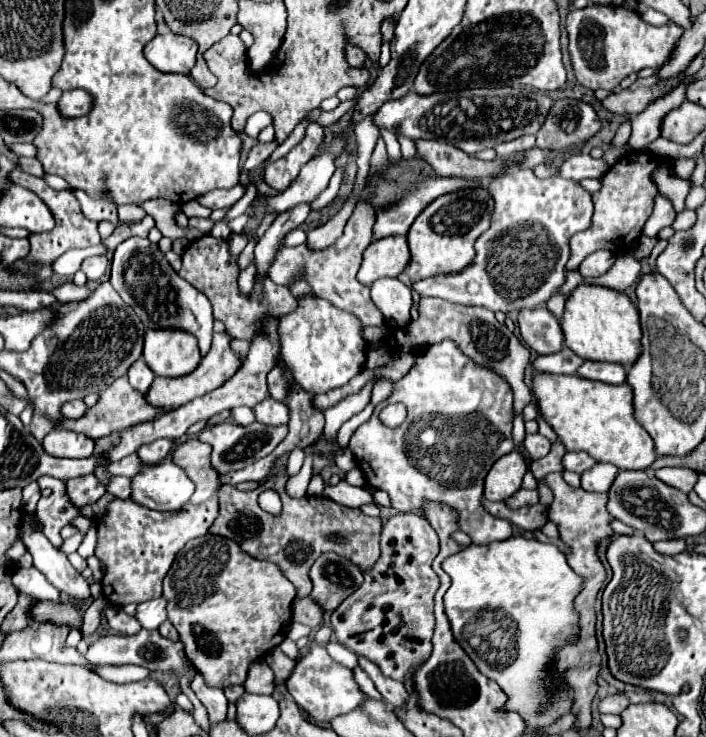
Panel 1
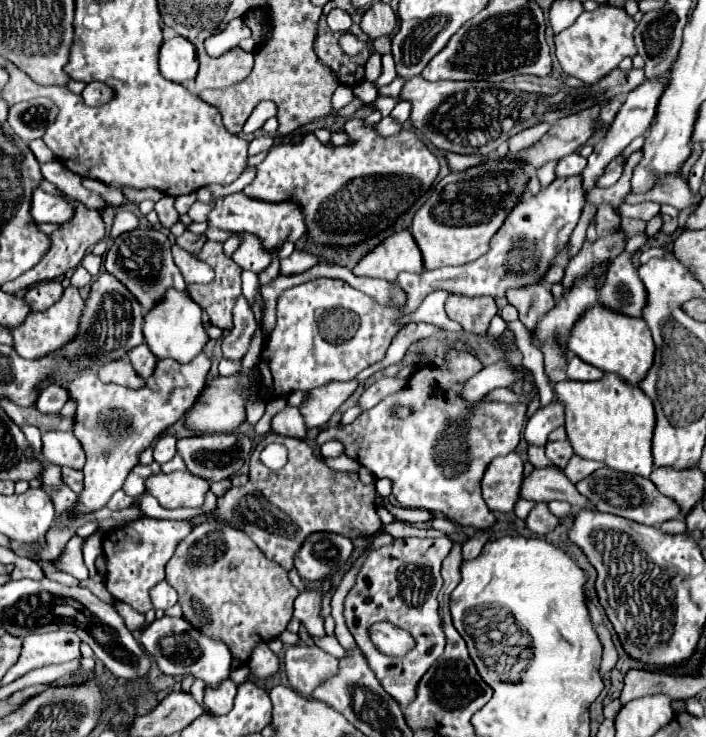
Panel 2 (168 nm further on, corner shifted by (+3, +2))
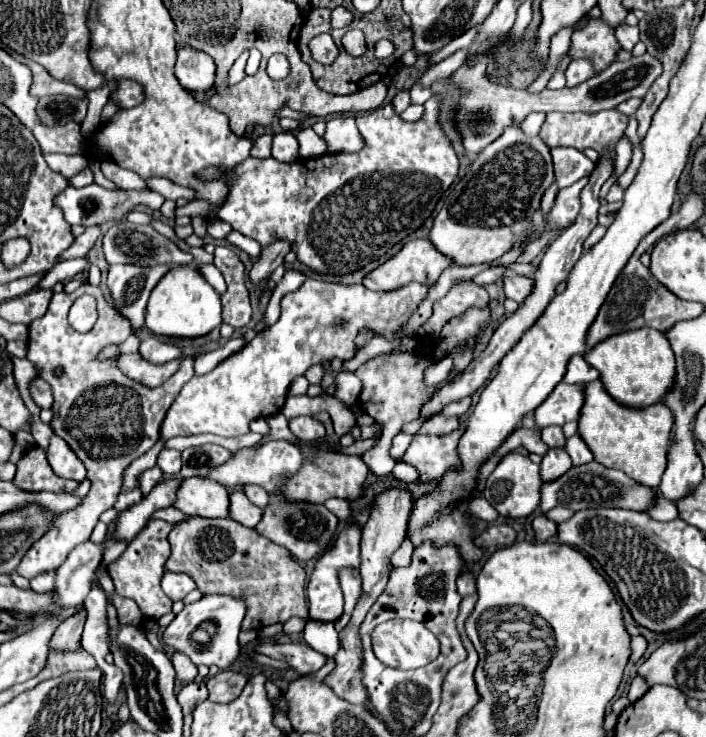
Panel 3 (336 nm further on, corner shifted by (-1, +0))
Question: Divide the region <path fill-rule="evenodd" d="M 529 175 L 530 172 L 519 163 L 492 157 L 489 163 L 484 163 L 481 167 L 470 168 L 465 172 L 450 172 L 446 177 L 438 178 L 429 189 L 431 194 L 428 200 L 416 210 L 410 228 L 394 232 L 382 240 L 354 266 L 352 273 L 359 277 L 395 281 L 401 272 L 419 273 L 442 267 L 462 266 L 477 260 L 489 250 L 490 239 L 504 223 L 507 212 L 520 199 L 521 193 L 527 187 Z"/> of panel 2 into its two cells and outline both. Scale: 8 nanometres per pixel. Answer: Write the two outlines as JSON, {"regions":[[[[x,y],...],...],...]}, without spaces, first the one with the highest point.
{"regions":[[[[492,157],[489,163],[481,167],[470,168],[465,172],[450,172],[442,179],[438,178],[435,185],[429,189],[430,197],[412,218],[409,231],[421,253],[424,271],[442,267],[455,267],[468,264],[483,256],[489,250],[489,241],[504,223],[507,212],[520,199],[521,193],[527,187],[530,172],[523,169],[519,163],[505,162]]],[[[409,229],[394,232],[372,248],[354,266],[352,273],[359,277],[395,281],[401,272],[424,271],[420,250]]]]}

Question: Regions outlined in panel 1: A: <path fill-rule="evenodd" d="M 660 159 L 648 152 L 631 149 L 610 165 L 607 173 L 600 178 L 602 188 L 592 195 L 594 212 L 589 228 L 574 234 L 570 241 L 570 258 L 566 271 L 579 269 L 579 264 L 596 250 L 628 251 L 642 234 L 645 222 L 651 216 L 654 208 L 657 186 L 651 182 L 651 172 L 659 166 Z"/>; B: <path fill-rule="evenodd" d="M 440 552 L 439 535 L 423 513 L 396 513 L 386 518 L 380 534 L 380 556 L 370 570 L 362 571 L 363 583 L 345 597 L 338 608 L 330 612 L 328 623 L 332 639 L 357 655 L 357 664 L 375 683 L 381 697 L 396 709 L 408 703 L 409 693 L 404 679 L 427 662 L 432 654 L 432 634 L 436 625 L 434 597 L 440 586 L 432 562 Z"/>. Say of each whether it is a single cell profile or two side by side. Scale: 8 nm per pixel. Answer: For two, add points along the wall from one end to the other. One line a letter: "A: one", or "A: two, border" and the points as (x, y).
A: one
B: two, border (358, 655), (368, 657), (387, 677), (403, 683)

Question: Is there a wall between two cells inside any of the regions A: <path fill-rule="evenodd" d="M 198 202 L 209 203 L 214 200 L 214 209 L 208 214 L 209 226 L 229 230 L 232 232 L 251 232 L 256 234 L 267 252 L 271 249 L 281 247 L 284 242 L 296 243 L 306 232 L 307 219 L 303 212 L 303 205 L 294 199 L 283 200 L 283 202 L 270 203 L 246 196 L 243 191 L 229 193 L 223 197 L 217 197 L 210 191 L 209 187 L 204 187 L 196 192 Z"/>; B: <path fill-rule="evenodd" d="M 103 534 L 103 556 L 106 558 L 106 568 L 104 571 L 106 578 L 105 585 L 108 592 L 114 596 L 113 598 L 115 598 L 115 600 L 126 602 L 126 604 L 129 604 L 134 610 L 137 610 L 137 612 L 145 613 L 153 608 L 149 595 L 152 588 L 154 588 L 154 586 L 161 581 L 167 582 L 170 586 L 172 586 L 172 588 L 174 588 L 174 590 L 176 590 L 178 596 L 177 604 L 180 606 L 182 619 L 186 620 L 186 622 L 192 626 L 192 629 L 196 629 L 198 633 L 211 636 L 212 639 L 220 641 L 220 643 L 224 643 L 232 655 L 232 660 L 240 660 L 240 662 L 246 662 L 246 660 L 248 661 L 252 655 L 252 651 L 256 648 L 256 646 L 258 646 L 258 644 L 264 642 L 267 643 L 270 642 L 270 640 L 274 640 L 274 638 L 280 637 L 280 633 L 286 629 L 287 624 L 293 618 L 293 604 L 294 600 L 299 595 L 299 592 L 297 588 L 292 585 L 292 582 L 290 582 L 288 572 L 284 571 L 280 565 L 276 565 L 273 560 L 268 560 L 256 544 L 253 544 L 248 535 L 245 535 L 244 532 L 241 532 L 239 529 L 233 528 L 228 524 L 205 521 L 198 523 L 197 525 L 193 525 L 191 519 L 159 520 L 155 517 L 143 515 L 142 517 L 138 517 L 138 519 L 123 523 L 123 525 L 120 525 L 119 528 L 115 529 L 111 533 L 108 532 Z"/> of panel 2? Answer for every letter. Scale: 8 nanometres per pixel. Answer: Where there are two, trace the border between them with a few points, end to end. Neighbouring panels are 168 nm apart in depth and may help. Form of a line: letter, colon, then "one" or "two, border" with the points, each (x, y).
A: one
B: two, border (193, 525), (191, 530), (175, 546), (175, 550), (165, 563), (165, 580)

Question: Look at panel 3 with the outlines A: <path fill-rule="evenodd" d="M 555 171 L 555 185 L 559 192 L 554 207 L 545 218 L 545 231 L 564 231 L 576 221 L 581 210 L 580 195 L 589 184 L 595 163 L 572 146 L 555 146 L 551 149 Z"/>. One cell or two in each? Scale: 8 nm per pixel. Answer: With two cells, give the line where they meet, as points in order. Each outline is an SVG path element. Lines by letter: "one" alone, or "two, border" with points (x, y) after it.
A: two, border (588, 177), (580, 177), (571, 184), (559, 189)

